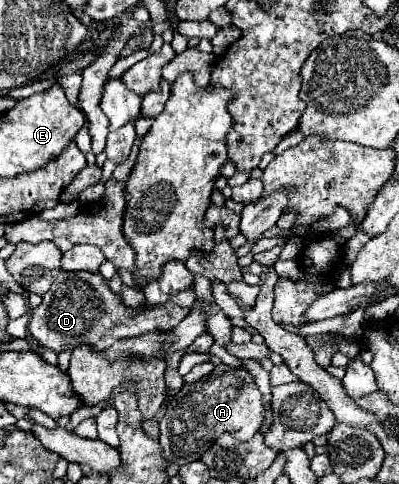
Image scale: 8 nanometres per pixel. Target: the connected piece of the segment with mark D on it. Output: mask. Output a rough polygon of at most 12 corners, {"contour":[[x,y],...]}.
{"contour":[[61,271],[29,331],[55,353],[103,351],[189,313],[125,307],[99,273]]}

